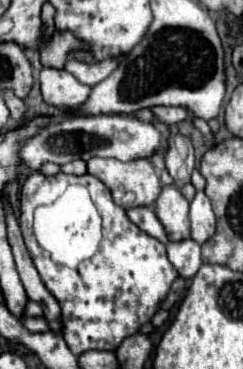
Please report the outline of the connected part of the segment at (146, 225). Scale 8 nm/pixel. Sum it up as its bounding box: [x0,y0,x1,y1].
[126,207,168,243]

